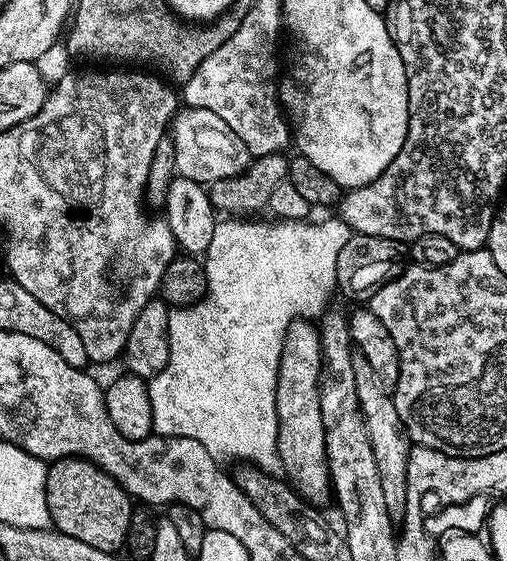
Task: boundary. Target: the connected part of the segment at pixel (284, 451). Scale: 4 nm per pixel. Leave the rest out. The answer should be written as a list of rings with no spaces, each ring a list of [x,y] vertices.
[[[310,320],[293,322],[286,329],[276,384],[278,461],[281,469],[286,469],[285,477],[292,483],[293,489],[297,490],[303,499],[314,504],[318,504],[318,501],[328,494],[326,433],[322,427],[318,399],[321,376],[322,345],[318,339],[318,326],[310,323]]]

